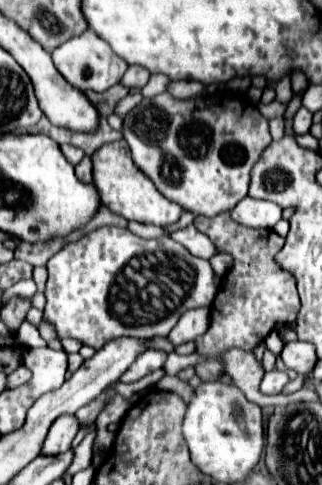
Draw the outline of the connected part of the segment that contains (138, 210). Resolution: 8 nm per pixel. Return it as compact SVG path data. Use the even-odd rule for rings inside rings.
M124 140L104 144L100 150L92 154L92 164L94 164L94 184L98 188L102 204L124 216L126 220L136 220L140 224L154 224L154 226L172 226L180 220L184 208L166 200L152 180L148 180L132 162L128 144Z

